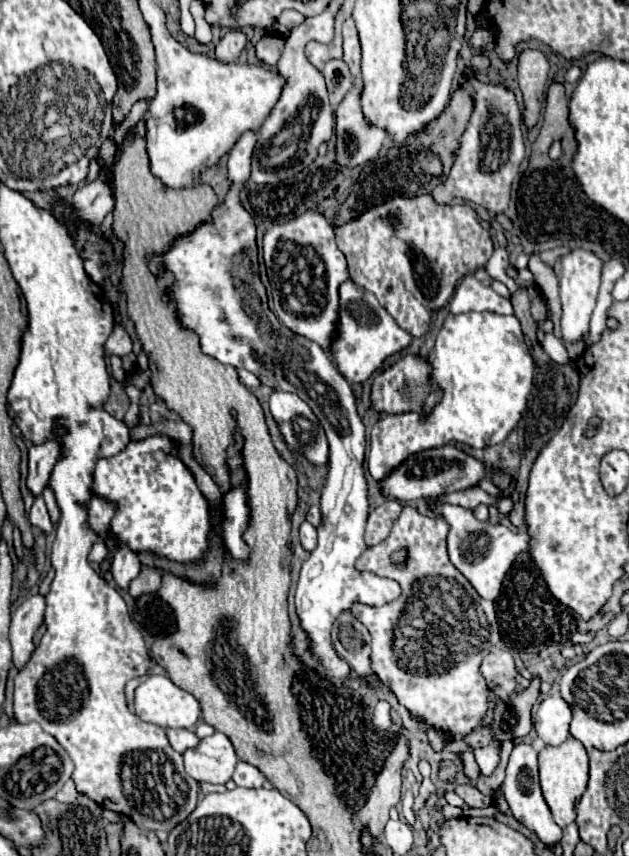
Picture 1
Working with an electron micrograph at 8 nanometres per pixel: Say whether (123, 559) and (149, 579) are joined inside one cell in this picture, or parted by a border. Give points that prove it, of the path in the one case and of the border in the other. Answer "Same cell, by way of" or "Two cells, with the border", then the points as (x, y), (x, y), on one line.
Two cells, with the border (129, 591), (129, 585), (133, 583), (133, 581), (137, 579), (137, 577), (140, 575), (141, 567)

